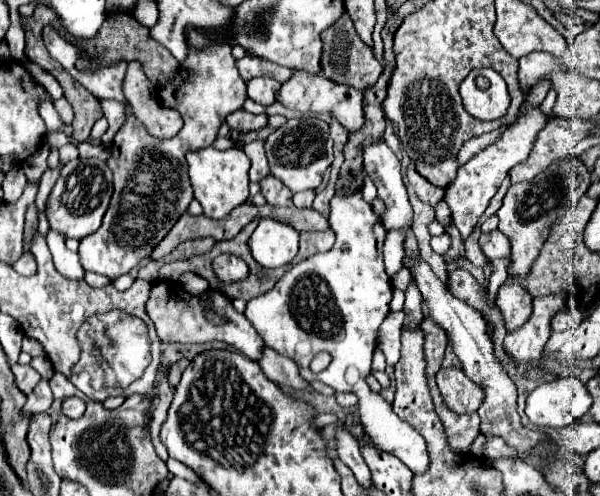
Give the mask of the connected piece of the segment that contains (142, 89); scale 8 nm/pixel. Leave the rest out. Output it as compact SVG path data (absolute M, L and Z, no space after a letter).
M136 60L128 62L124 78L124 96L132 106L134 116L146 124L148 132L156 138L172 138L182 130L182 118L170 108L156 104L156 88L150 84L142 66Z

